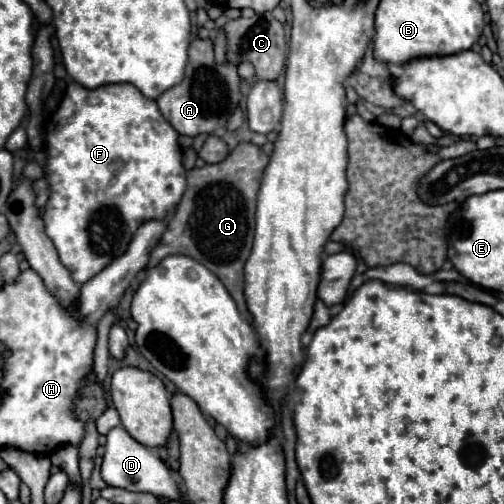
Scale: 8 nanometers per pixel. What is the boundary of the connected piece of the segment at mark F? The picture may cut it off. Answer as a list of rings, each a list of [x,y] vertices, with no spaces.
[[[69,83],[67,85],[67,91],[65,91],[65,97],[57,109],[57,113],[53,115],[53,123],[49,123],[47,127],[47,175],[49,175],[49,187],[51,187],[51,197],[47,201],[47,207],[45,207],[45,215],[43,215],[43,221],[45,221],[45,233],[47,237],[53,241],[57,253],[59,253],[59,259],[61,263],[69,269],[71,273],[71,279],[77,283],[77,285],[83,285],[87,283],[93,275],[97,275],[105,265],[109,265],[109,261],[113,261],[113,257],[119,257],[133,233],[137,231],[137,227],[149,219],[163,219],[167,217],[169,211],[173,211],[173,207],[181,201],[183,197],[183,191],[185,191],[185,167],[183,167],[183,151],[177,143],[179,139],[179,133],[169,125],[169,121],[165,121],[163,117],[163,123],[161,123],[161,113],[157,109],[157,103],[153,99],[145,99],[143,93],[131,85],[131,83],[113,83],[113,85],[101,85],[97,89],[87,89],[79,83]]]

